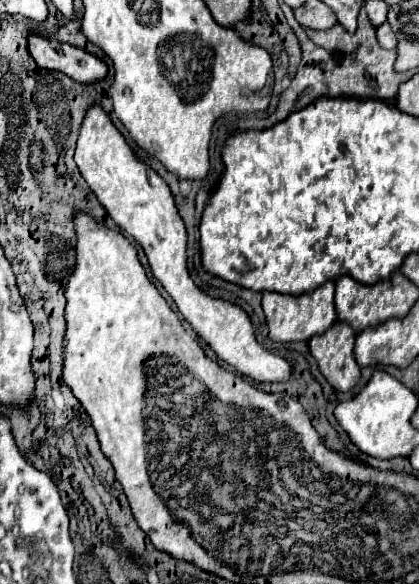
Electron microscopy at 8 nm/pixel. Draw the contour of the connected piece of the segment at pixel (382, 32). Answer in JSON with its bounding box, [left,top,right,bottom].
[376,22,396,50]

